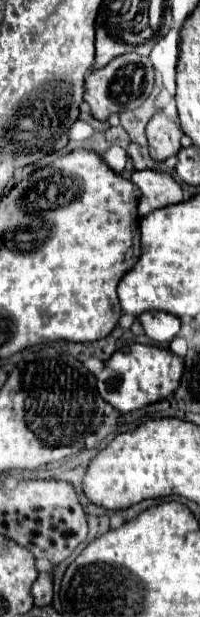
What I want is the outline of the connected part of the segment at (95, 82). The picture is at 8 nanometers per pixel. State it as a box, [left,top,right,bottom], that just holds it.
[85,53,155,121]

